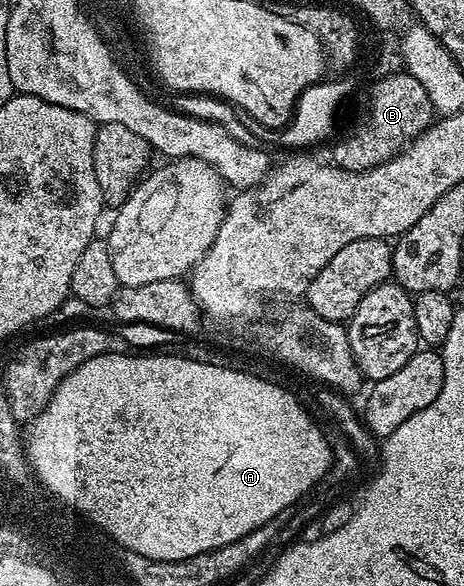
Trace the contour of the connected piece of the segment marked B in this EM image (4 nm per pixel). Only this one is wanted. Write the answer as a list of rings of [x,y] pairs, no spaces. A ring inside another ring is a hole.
[[[401,69],[392,75],[377,78],[372,84],[374,84],[372,92],[368,95],[368,116],[365,117],[364,124],[354,128],[349,135],[342,136],[332,147],[331,162],[341,167],[343,171],[365,171],[374,169],[374,165],[382,165],[390,161],[399,151],[404,150],[409,141],[416,139],[434,122],[432,102],[426,89],[422,89],[422,81],[409,75],[407,70]]]

